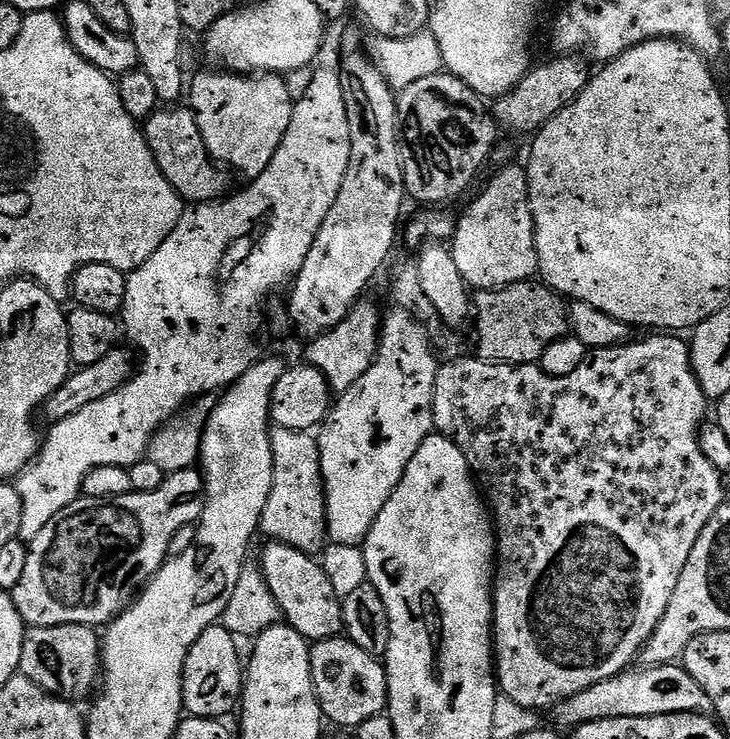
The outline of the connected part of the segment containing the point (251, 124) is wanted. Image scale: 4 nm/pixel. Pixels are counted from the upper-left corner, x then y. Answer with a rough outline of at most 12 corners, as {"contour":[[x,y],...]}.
{"contour":[[200,72],[190,107],[217,164],[260,176],[290,130],[280,74]]}

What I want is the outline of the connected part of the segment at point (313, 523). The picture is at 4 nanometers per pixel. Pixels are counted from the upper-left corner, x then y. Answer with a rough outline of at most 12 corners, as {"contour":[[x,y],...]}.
{"contour":[[273,427],[269,541],[328,540],[320,441]]}

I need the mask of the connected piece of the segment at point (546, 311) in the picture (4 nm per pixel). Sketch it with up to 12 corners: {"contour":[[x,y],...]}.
{"contour":[[540,282],[475,293],[481,360],[534,364],[569,335]]}

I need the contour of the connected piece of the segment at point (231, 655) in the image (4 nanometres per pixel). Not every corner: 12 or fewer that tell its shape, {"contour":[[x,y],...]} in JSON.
{"contour":[[213,626],[184,667],[187,715],[227,717],[244,690],[237,637]]}

